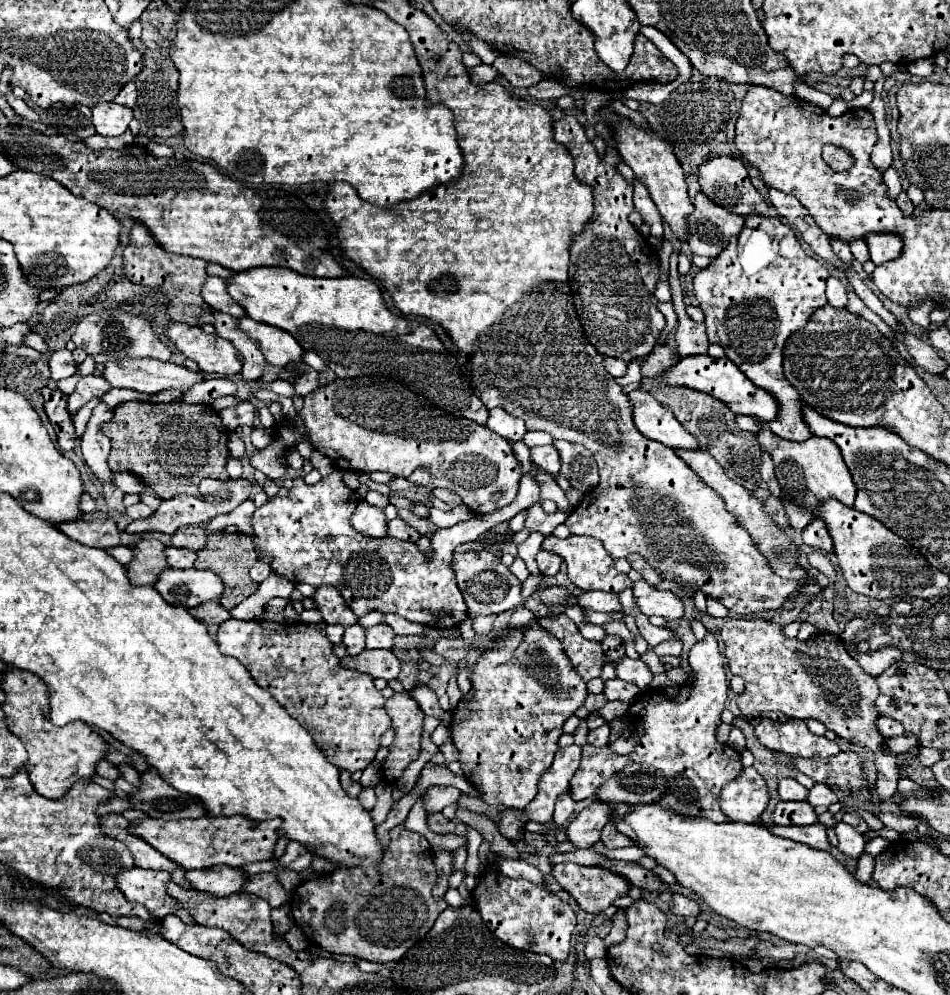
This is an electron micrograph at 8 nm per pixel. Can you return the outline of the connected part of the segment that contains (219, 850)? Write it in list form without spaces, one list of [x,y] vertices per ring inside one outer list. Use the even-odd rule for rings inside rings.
[[[204,815],[200,819],[180,819],[180,821],[164,821],[164,819],[140,819],[132,825],[136,827],[138,837],[148,841],[154,849],[158,849],[168,859],[176,861],[184,869],[208,869],[214,865],[230,865],[242,867],[254,861],[266,861],[274,855],[274,847],[278,841],[278,829],[282,819],[270,819],[254,823],[248,817],[210,817]]]

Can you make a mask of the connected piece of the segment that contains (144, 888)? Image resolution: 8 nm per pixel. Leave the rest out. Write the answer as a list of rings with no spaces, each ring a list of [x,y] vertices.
[[[132,867],[116,877],[120,891],[128,901],[142,903],[154,917],[162,919],[170,913],[178,915],[186,925],[196,923],[192,921],[184,909],[182,903],[176,903],[168,895],[168,881],[172,881],[168,871],[146,871],[140,867]]]

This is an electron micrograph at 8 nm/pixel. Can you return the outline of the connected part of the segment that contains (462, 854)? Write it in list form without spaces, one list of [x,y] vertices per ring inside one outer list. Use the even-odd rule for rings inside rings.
[[[466,845],[456,849],[456,851],[452,851],[452,867],[466,875],[466,867],[464,865],[466,865]]]

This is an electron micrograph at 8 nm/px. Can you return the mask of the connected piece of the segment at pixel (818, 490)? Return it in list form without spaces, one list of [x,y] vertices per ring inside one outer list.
[[[766,425],[758,433],[758,443],[774,459],[776,479],[782,487],[784,501],[800,503],[802,507],[808,507],[808,511],[812,511],[814,515],[816,515],[816,511],[820,511],[820,503],[824,503],[824,499],[838,499],[844,505],[854,507],[856,485],[852,481],[852,475],[844,463],[844,457],[840,455],[840,449],[836,447],[836,443],[832,443],[830,439],[824,439],[824,437],[810,437],[804,443],[786,441],[786,439],[772,435],[772,431],[768,431]]]

